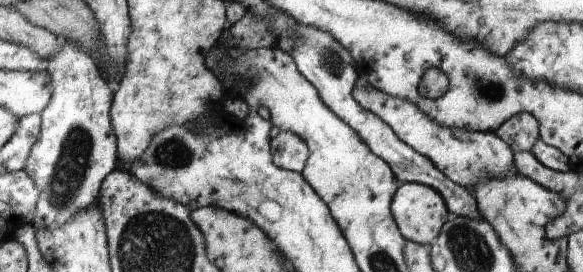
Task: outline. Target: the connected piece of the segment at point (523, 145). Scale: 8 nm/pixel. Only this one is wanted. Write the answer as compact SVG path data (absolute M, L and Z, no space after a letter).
M517 113L494 133L504 139L514 152L531 152L540 139L540 124L532 114Z

